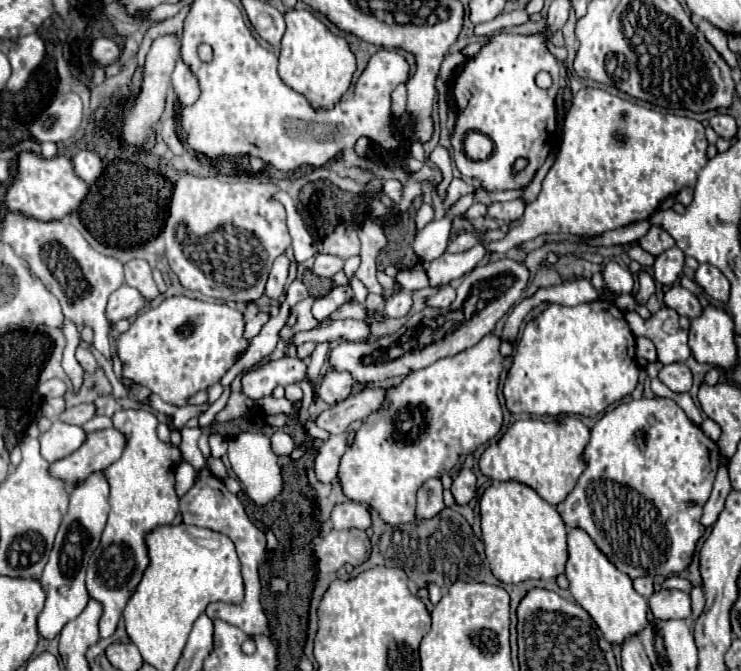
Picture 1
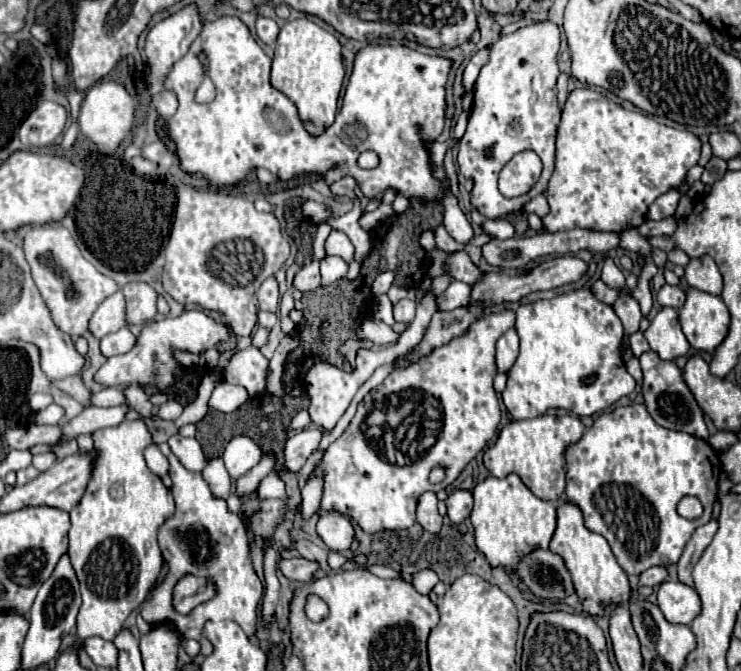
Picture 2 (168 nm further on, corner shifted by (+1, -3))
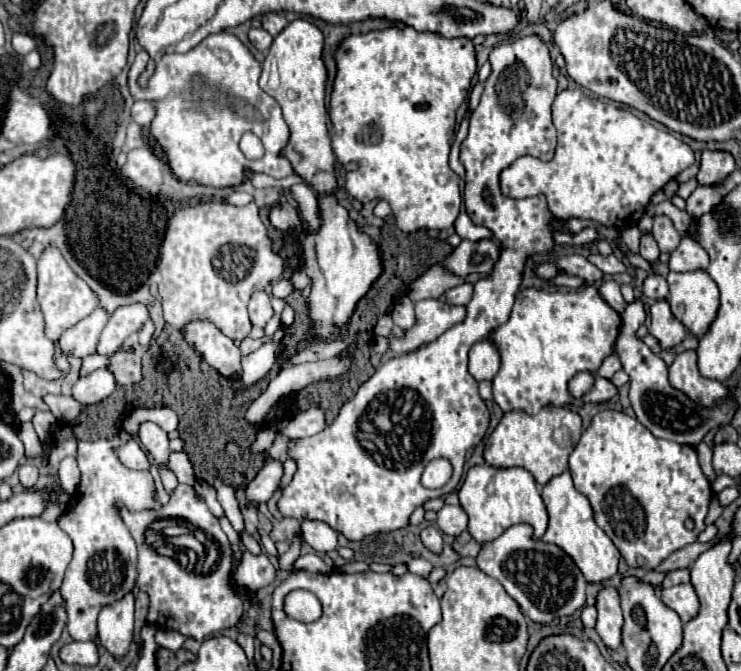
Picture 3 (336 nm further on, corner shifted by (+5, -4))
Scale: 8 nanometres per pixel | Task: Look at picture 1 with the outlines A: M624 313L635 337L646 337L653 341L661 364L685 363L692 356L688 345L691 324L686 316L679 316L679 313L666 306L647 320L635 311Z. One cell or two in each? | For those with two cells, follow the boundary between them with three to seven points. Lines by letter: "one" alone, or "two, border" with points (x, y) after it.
A: one

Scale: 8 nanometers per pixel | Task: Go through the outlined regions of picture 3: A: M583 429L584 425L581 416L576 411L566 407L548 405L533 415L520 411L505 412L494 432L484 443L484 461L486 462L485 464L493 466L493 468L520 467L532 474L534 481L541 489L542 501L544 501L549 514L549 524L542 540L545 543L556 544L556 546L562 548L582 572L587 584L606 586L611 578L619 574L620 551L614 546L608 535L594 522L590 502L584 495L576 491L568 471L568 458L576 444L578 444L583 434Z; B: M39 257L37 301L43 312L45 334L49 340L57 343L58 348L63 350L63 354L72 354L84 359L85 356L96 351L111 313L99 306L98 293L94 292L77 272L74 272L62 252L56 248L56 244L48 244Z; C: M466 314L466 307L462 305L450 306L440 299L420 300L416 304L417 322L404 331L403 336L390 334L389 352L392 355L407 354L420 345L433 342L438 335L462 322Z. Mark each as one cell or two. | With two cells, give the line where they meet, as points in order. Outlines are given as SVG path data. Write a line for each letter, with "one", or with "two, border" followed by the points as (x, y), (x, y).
A: two, border (567, 471), (554, 475), (540, 488)
B: two, border (99, 306), (68, 328), (58, 338), (57, 343)
C: one

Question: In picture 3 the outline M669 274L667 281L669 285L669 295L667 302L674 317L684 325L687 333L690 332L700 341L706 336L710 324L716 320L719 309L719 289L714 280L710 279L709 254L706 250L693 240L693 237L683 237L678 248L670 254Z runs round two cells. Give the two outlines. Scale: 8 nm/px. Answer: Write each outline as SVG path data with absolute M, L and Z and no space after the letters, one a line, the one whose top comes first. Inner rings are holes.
M683 237L678 248L670 254L669 270L673 272L708 272L709 254L693 240L693 237Z
M698 270L695 272L673 272L667 275L669 295L667 302L674 317L684 325L687 333L690 332L700 341L706 336L710 324L716 320L719 309L719 289L714 280L710 279L708 272Z

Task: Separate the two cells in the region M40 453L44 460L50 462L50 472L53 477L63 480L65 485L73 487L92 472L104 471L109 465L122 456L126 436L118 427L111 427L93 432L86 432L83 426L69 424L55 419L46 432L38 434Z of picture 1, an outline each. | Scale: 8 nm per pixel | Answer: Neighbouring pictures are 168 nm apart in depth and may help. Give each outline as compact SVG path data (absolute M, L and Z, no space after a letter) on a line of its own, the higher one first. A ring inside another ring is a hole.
M55 419L46 432L38 434L40 453L47 462L55 462L67 458L76 452L87 441L88 432L83 426L69 424Z
M118 427L88 433L87 441L73 454L50 463L53 477L73 487L92 472L104 471L122 456L126 436Z

